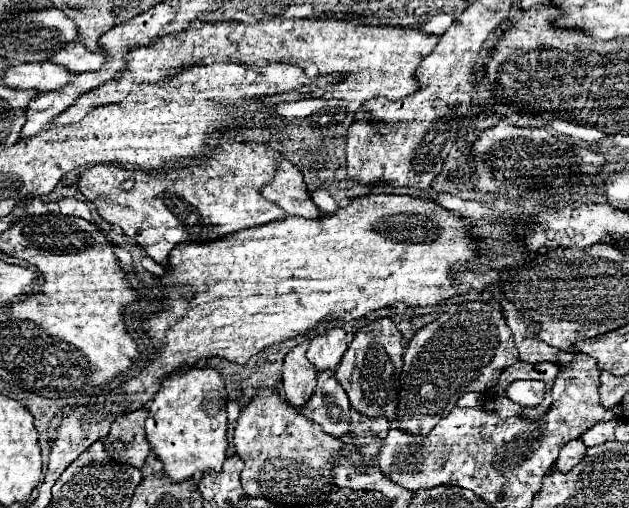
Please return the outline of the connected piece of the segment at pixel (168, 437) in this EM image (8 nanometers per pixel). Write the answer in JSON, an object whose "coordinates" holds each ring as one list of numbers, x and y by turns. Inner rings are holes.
{"coordinates":[[183,366,181,370,169,374,161,380,161,388,155,394,155,398,149,402,149,416,145,420,145,432,147,440,163,462,163,472,173,482,183,482,187,478,193,478,197,472,215,470,219,472,225,462,227,452,227,390,221,374,215,368,193,368]]}

